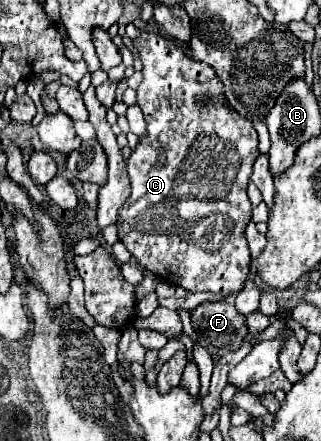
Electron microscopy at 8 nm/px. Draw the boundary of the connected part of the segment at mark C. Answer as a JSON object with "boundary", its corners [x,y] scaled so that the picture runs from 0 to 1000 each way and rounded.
{"boundary":[[[442,73],[417,91],[417,109],[449,145],[449,177],[424,218],[455,272],[455,299],[393,367],[411,435],[368,481],[368,540],[436,603],[536,649],[567,649],[586,662],[741,667],[779,621],[760,517],[779,503],[785,463],[766,444],[766,422],[785,399],[785,372],[810,349],[804,304],[779,272],[760,272],[704,236],[692,190],[648,145],[598,136],[530,86],[480,73]]]}

